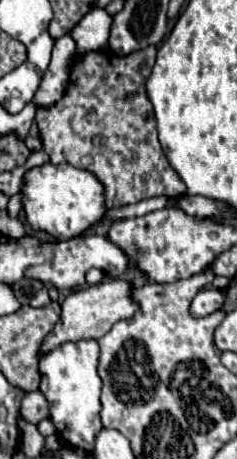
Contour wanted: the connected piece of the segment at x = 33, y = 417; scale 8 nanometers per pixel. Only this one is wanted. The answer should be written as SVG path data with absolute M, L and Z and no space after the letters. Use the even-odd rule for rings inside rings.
M41 391L25 393L21 401L21 415L31 423L39 423L41 419L49 417L49 403Z

